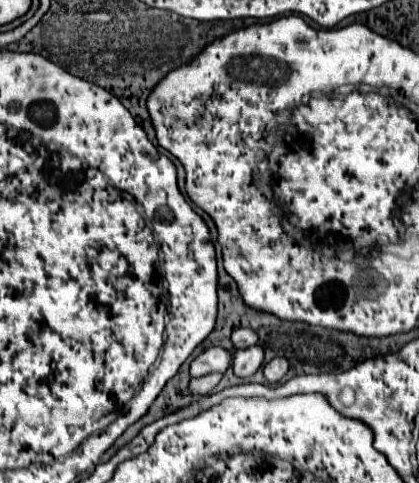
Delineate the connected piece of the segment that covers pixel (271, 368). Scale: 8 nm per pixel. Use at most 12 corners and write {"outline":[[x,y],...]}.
{"outline":[[274,357],[266,363],[264,377],[278,383],[290,369],[286,357]]}

